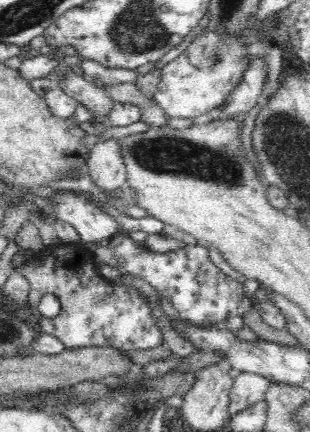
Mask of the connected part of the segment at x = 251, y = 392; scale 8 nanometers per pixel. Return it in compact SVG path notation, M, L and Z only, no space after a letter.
M237 372L230 390L229 413L233 416L241 410L265 400L271 383L268 378L260 374Z

